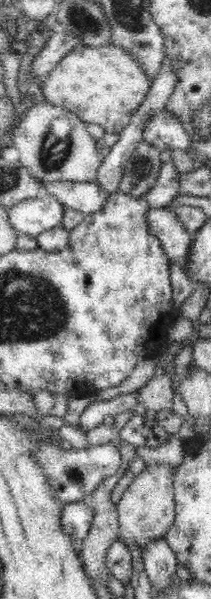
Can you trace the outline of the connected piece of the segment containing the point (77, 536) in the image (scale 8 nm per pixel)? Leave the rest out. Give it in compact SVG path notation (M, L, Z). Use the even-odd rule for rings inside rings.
M86 500L71 502L62 507L61 525L72 541L80 543L85 540L91 529L93 516L92 507Z

